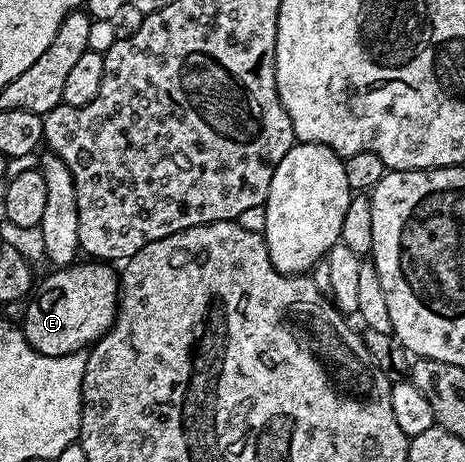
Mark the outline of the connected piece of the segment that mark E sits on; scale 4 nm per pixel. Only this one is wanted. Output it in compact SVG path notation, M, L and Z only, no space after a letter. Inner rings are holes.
M84 259L79 263L53 268L44 282L35 286L28 310L24 313L22 328L30 347L47 357L61 357L87 350L103 337L104 332L116 322L116 310L120 304L120 278L111 264L95 259Z

